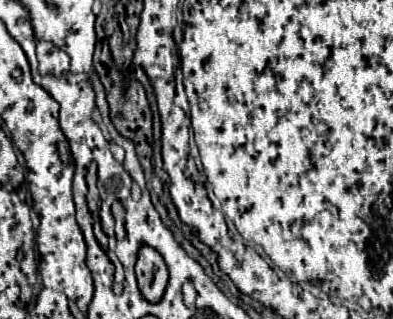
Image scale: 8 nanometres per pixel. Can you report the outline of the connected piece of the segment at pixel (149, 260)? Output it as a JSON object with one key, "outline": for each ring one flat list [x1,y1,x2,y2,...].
{"outline":[[143,245,137,253,137,263,135,263,135,275,139,289,143,297,151,303,159,301,165,287,167,287,167,265,163,257,159,255,157,249]]}

